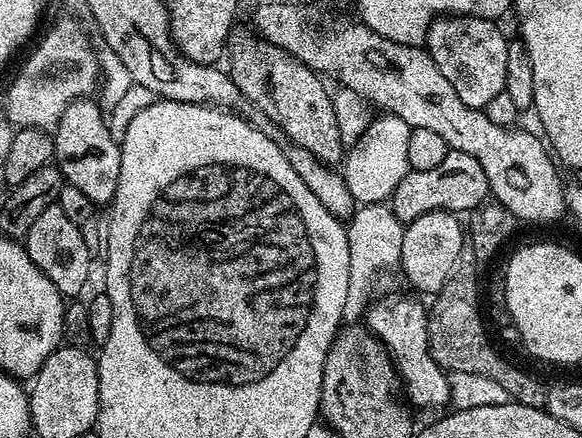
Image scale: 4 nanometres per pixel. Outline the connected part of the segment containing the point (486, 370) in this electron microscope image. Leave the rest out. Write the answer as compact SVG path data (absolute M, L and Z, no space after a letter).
M464 246L453 265L453 272L433 297L428 312L427 331L430 334L430 353L439 367L449 373L471 373L490 377L503 385L509 397L531 408L544 408L547 394L540 384L525 370L507 361L494 347L481 317L479 299L479 268L472 246Z

